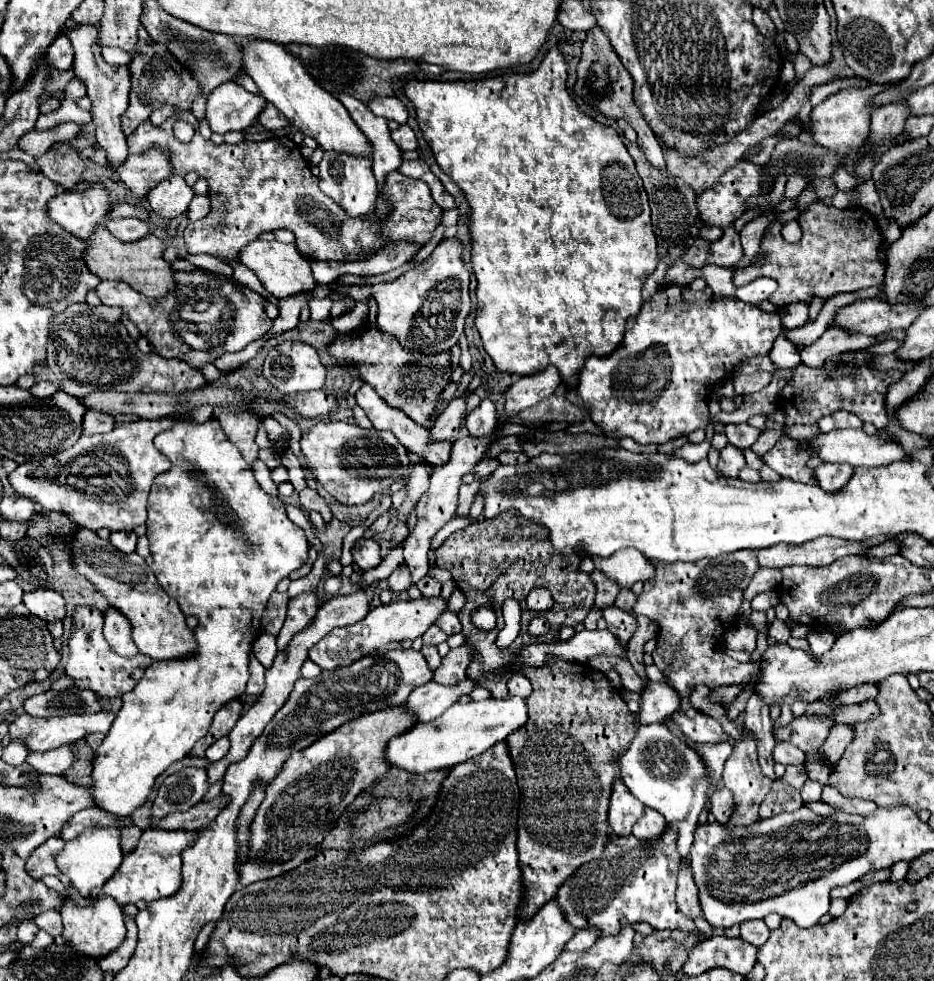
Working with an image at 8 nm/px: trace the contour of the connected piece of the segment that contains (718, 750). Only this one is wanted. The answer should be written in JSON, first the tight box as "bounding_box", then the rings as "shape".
{"bounding_box":[694,742,732,782],"shape":[[[730,742],[696,744],[694,748],[696,748],[700,756],[702,756],[706,768],[708,768],[708,774],[718,782],[720,776],[722,776],[726,758],[728,758],[730,752],[732,752],[732,744],[730,744]]]}

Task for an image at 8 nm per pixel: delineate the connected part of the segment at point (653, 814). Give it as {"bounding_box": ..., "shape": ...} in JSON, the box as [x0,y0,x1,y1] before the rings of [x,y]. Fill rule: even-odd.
{"bounding_box":[632,808,666,840],"shape":[[[646,808],[644,816],[634,824],[632,834],[638,840],[660,840],[666,832],[666,820],[656,810]]]}

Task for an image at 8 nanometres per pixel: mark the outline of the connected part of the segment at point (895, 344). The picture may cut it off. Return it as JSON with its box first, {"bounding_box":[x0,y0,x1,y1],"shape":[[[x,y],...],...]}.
{"bounding_box":[866,338,902,354],"shape":[[[890,338],[890,340],[880,342],[880,344],[874,344],[874,346],[870,346],[870,348],[867,348],[866,350],[868,352],[876,352],[876,354],[896,354],[900,346],[902,346],[902,342],[900,342],[900,340]]]}

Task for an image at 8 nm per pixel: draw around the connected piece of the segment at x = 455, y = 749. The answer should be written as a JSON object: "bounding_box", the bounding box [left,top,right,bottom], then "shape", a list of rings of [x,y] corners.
{"bounding_box":[384,696,526,774],"shape":[[[512,696],[506,700],[482,700],[482,702],[466,702],[452,704],[442,716],[416,724],[412,730],[398,734],[386,746],[384,758],[390,766],[402,768],[410,774],[426,774],[430,770],[448,770],[454,764],[472,760],[474,756],[488,750],[492,744],[502,742],[510,732],[518,730],[526,722],[526,702],[524,698]]]}

